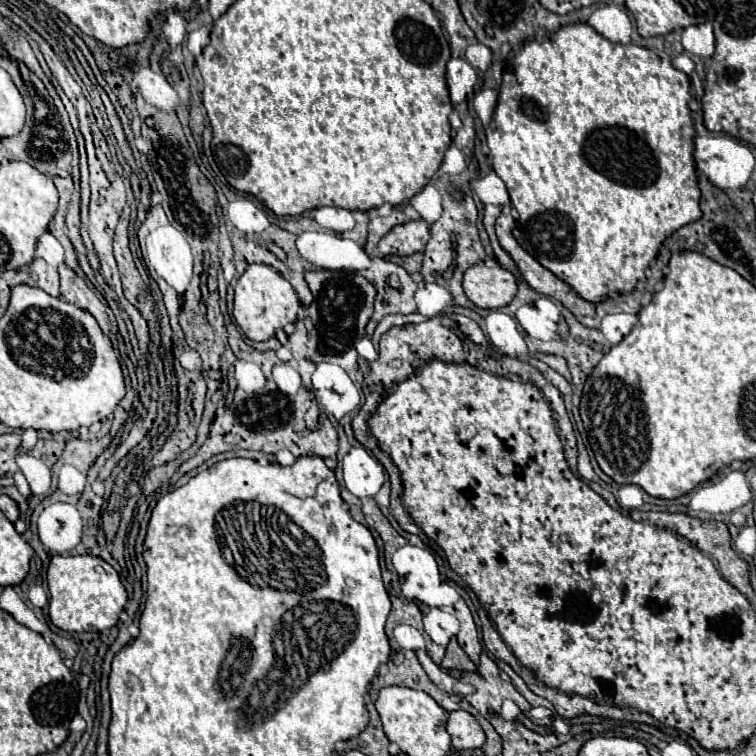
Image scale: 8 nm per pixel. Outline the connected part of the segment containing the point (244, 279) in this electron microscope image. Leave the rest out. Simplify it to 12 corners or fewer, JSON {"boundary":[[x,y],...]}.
{"boundary":[[265,264],[235,286],[233,318],[253,342],[297,320],[293,286]]}

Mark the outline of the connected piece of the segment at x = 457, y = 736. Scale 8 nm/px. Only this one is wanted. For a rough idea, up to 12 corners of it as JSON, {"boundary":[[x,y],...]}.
{"boundary":[[465,710],[449,714],[447,732],[457,750],[481,748],[479,722]]}

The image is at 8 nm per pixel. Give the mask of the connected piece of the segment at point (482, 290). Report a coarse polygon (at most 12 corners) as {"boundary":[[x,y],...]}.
{"boundary":[[475,264],[463,290],[475,306],[493,310],[511,302],[515,276],[501,266]]}

